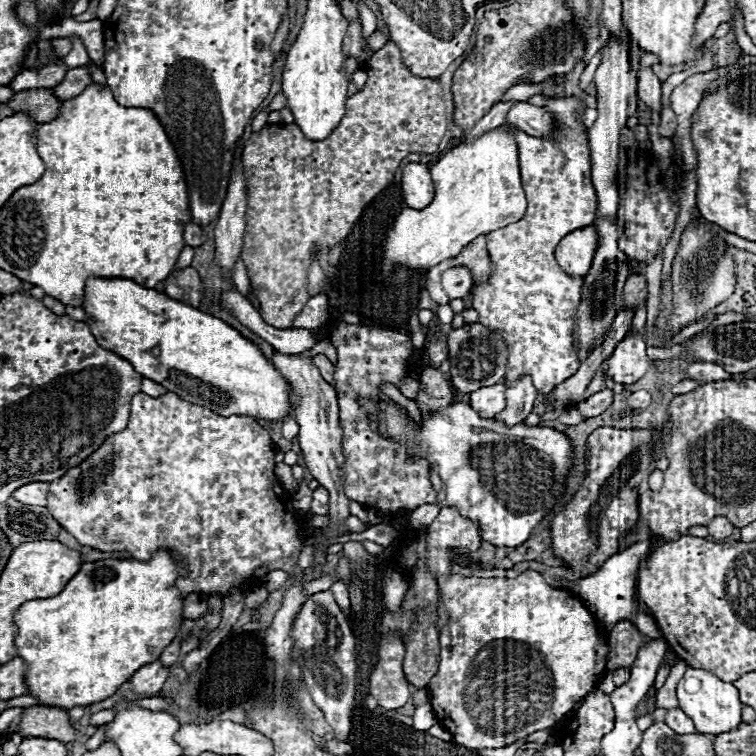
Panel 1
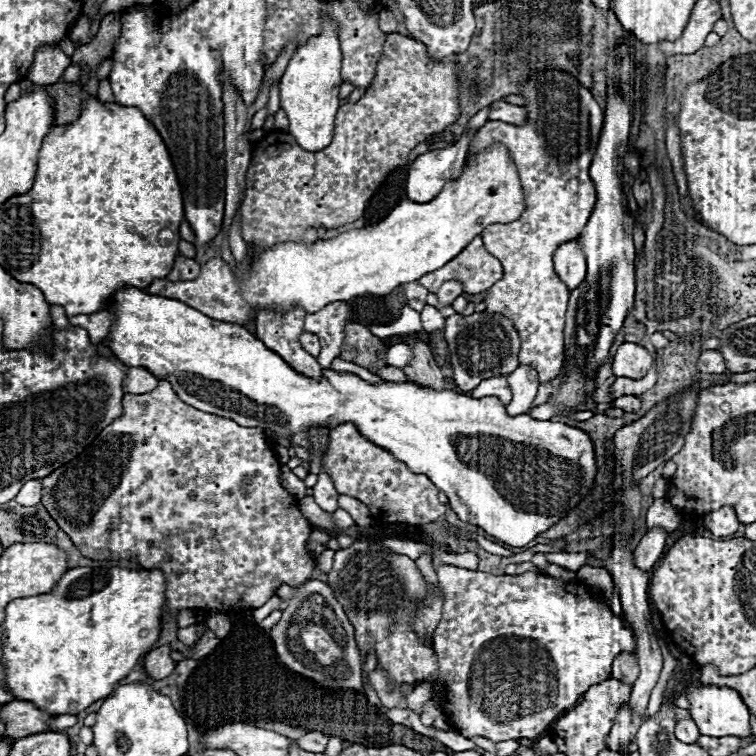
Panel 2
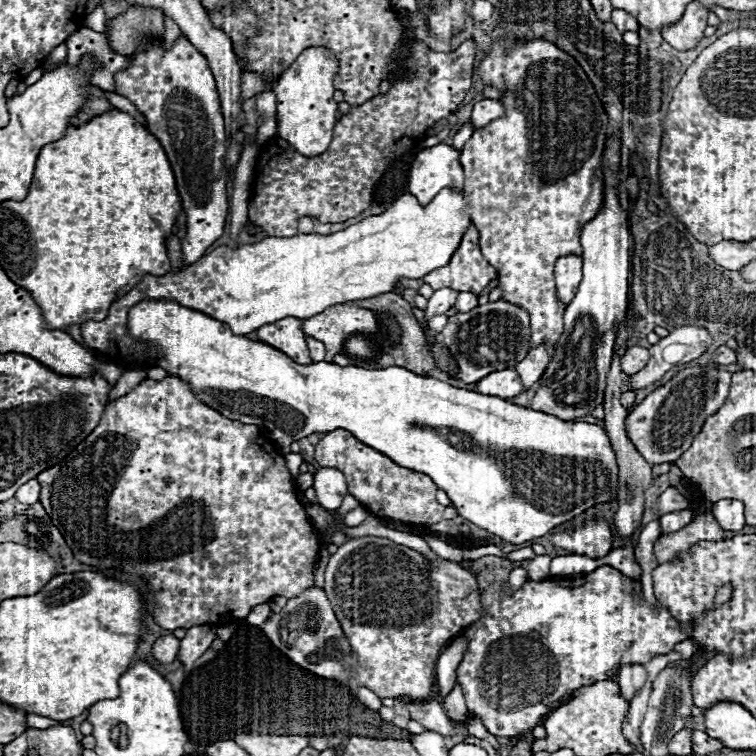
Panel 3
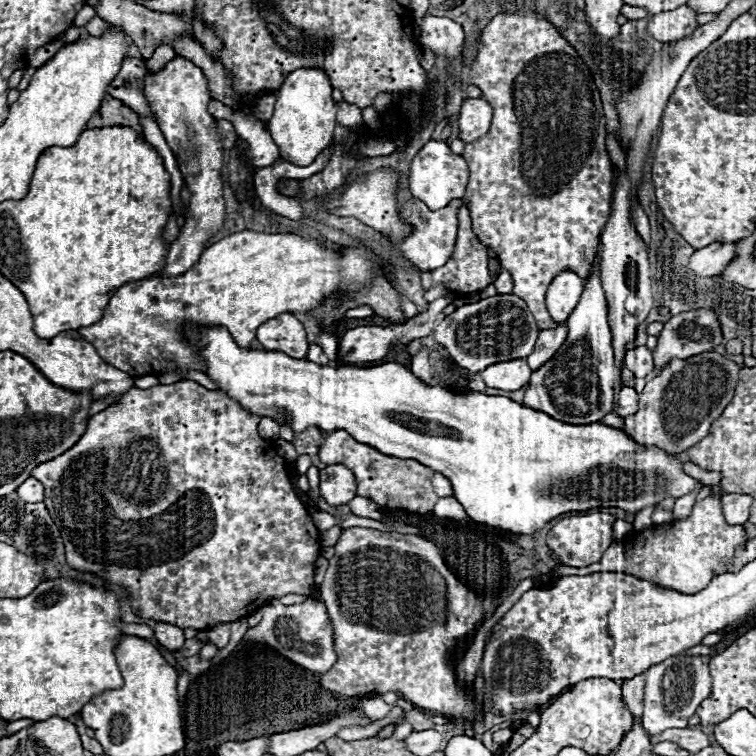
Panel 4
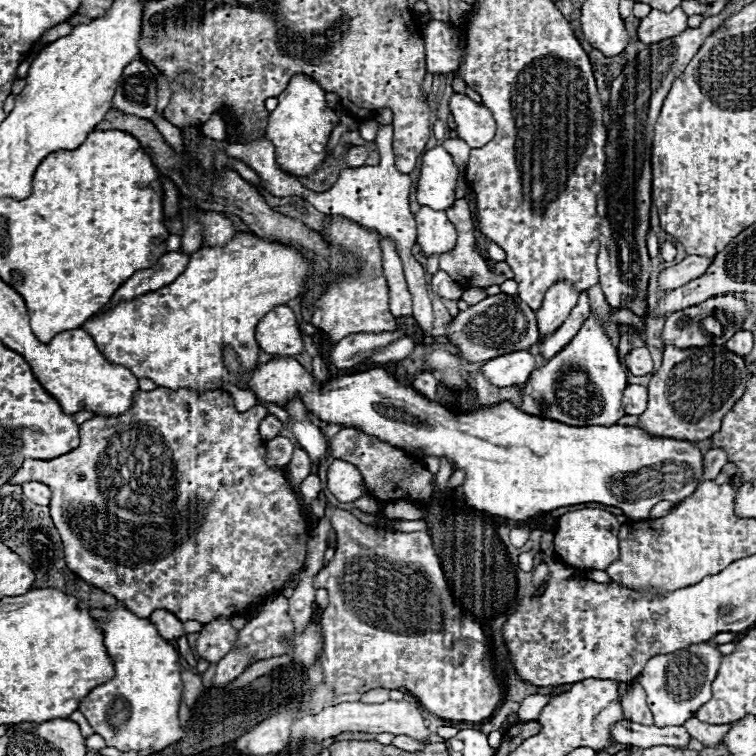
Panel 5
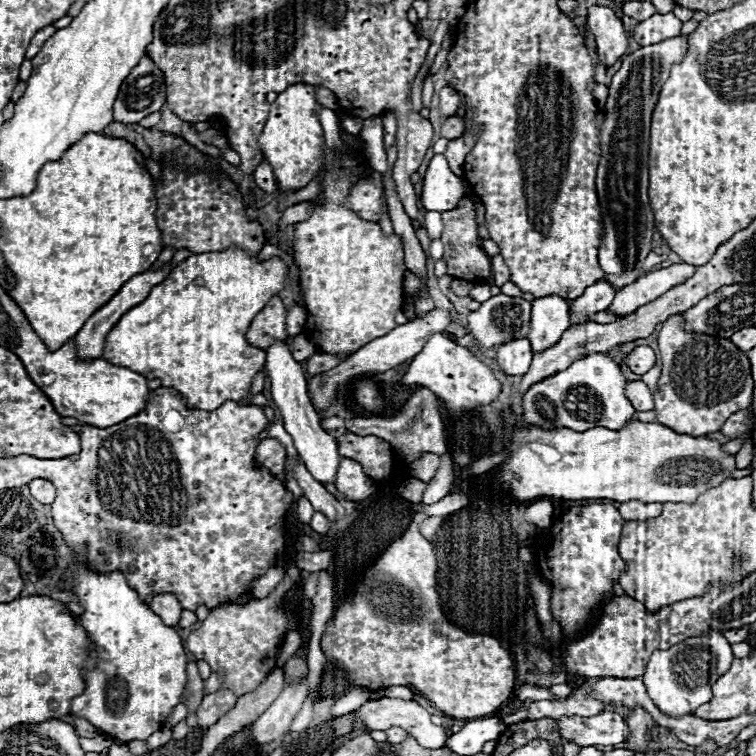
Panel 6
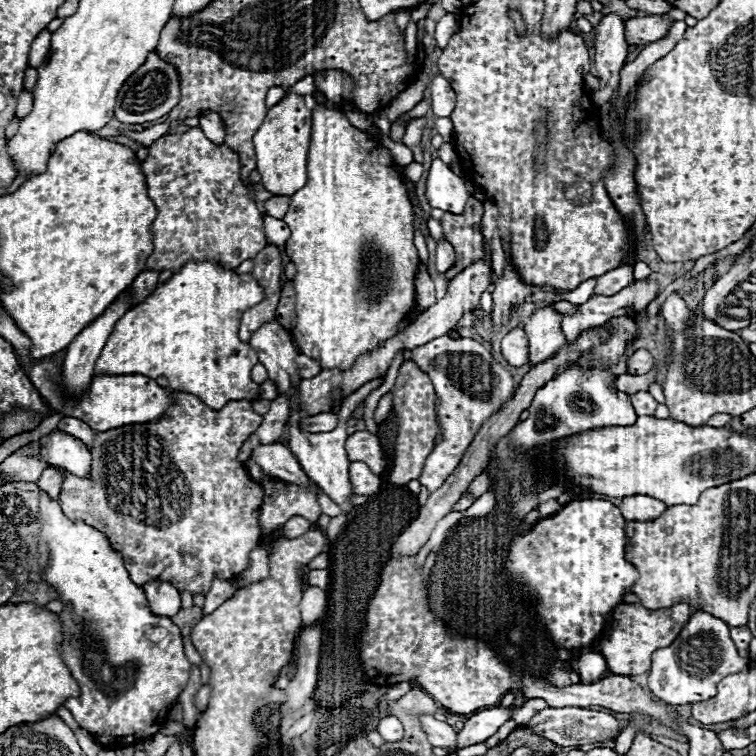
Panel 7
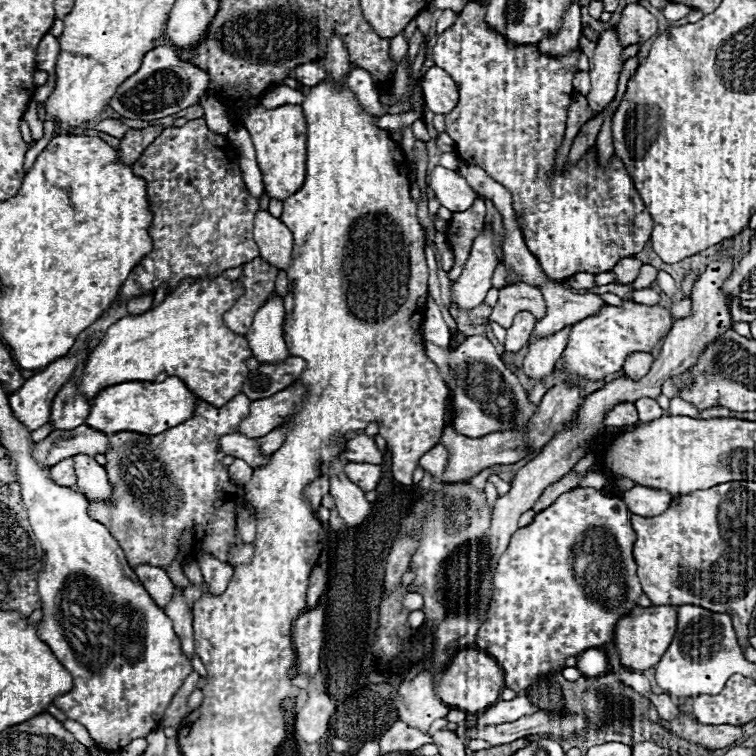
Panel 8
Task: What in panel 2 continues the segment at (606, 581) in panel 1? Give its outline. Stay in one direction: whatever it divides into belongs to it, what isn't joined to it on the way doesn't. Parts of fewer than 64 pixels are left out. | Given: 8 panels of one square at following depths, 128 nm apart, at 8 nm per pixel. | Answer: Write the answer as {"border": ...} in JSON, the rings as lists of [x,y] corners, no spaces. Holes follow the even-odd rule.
{"border":[[[662,526],[650,528],[646,532],[646,536],[640,540],[638,548],[634,550],[636,566],[642,568],[642,570],[650,570],[656,564],[656,560],[662,556],[666,540],[668,540],[668,530],[666,528],[662,528]]]}

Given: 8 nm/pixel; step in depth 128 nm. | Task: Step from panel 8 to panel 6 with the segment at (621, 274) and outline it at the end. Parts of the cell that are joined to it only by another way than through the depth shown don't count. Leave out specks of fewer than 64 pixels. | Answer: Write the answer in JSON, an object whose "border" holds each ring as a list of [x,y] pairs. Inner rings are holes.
{"border":[[[606,278],[588,286],[584,290],[584,294],[572,302],[570,322],[572,324],[588,322],[590,316],[594,316],[596,312],[602,312],[602,310],[606,310],[606,306],[610,306],[614,294],[616,294],[616,288]]]}

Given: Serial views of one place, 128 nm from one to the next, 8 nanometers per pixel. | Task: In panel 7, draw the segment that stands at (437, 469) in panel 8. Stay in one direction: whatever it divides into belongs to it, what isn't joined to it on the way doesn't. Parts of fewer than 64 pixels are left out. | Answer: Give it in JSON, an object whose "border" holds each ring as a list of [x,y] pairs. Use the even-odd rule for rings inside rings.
{"border":[[[472,338],[430,340],[412,350],[412,360],[430,376],[440,398],[438,422],[442,428],[442,440],[426,458],[422,474],[418,478],[420,484],[428,488],[428,492],[434,492],[454,472],[482,424],[508,400],[512,400],[514,380],[512,374],[500,362],[496,362],[480,342]]]}

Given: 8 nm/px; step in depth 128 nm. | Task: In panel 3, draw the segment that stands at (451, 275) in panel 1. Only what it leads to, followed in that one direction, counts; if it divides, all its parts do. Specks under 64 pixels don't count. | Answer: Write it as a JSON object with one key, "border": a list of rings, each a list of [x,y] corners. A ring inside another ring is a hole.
{"border":[[[450,288],[436,290],[432,294],[432,298],[428,300],[428,308],[424,310],[424,322],[428,322],[432,316],[446,314],[456,304],[456,298],[458,298],[458,292],[456,290],[450,290]]]}

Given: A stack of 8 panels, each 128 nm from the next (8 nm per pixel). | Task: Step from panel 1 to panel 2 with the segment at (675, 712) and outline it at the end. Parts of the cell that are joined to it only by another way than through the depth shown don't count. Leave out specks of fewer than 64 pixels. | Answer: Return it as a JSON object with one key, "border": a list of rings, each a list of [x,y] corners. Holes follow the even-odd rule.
{"border":[[[678,720],[676,724],[676,738],[684,744],[694,744],[698,740],[700,732],[692,720]]]}

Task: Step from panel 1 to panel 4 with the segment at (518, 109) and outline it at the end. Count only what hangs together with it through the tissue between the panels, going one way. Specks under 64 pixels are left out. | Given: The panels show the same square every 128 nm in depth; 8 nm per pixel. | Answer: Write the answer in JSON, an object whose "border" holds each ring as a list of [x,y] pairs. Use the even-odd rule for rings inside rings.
{"border":[[[464,98],[458,112],[458,138],[468,142],[476,142],[484,136],[484,130],[490,130],[492,122],[492,106],[484,98]]]}

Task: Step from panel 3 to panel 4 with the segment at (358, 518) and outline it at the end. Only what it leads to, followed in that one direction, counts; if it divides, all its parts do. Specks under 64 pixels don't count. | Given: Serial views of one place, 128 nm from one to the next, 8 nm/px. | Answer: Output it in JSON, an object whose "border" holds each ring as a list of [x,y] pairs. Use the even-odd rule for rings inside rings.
{"border":[[[354,496],[350,502],[348,502],[352,514],[356,516],[362,516],[362,518],[372,518],[372,520],[382,520],[384,518],[384,512],[380,510],[380,506],[370,500],[370,498],[364,498],[364,496]]]}

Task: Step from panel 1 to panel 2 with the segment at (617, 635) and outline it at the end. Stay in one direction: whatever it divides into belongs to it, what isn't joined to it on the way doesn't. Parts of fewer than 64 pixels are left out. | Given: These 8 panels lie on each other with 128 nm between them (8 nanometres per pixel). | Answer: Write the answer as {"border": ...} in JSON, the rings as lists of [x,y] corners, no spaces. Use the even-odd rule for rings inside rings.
{"border":[[[585,565],[577,571],[577,577],[588,585],[596,585],[604,589],[604,594],[614,614],[623,616],[619,594],[615,591],[612,576],[605,568]],[[620,654],[612,664],[612,678],[632,686],[638,678],[638,656],[636,654]]]}

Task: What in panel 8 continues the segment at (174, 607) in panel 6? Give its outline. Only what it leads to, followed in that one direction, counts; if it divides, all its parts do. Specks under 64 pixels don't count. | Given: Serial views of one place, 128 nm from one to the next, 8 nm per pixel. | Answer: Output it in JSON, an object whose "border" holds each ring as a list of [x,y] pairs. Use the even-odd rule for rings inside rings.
{"border":[[[140,564],[136,566],[136,574],[142,580],[142,584],[146,586],[148,594],[154,598],[154,602],[160,608],[166,608],[166,604],[170,602],[172,594],[174,594],[174,584],[168,578],[164,568],[158,566],[150,566],[150,564]]]}

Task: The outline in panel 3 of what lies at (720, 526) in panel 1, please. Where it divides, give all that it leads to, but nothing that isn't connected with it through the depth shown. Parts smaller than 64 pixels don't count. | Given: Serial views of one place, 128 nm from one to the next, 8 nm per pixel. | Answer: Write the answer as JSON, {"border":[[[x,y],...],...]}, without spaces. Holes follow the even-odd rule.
{"border":[[[718,500],[712,506],[712,512],[714,512],[714,518],[718,520],[718,524],[728,532],[742,530],[746,524],[744,522],[744,504],[740,500]]]}

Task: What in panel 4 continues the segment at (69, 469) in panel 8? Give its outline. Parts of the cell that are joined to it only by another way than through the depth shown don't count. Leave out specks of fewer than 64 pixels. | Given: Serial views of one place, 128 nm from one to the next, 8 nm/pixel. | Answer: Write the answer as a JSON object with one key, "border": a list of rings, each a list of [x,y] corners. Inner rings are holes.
{"border":[[[28,478],[26,482],[22,482],[22,486],[18,486],[16,492],[24,502],[30,502],[30,504],[44,502],[44,486],[34,478]]]}

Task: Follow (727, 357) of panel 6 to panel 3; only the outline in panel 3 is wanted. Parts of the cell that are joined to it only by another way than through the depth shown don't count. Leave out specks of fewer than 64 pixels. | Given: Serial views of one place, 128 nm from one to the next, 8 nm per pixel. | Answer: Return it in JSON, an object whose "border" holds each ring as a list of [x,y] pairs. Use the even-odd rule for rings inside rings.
{"border":[[[720,364],[690,366],[676,372],[666,384],[652,390],[638,406],[632,408],[626,418],[628,438],[652,466],[678,460],[690,448],[694,436],[700,434],[706,418],[716,414],[726,402],[730,378],[732,372]]]}

